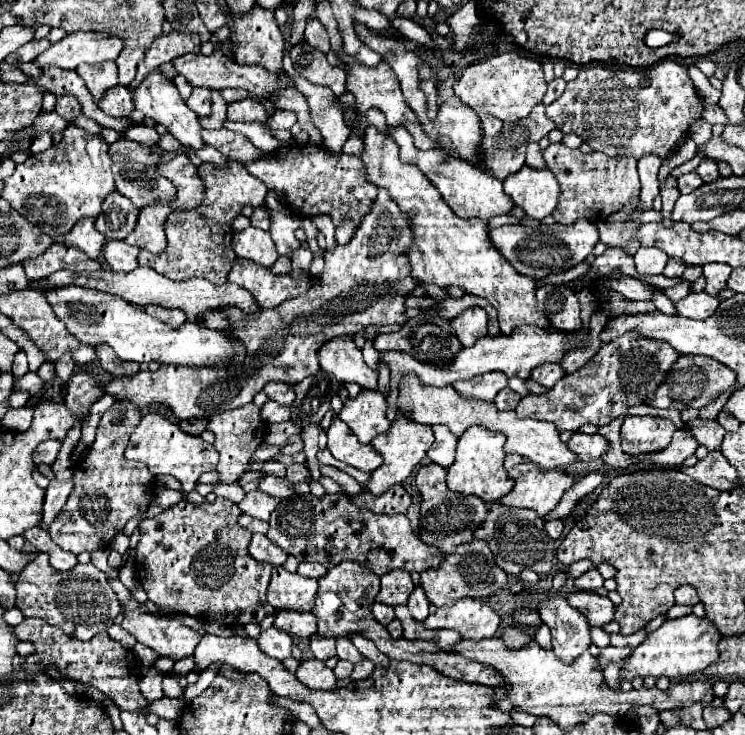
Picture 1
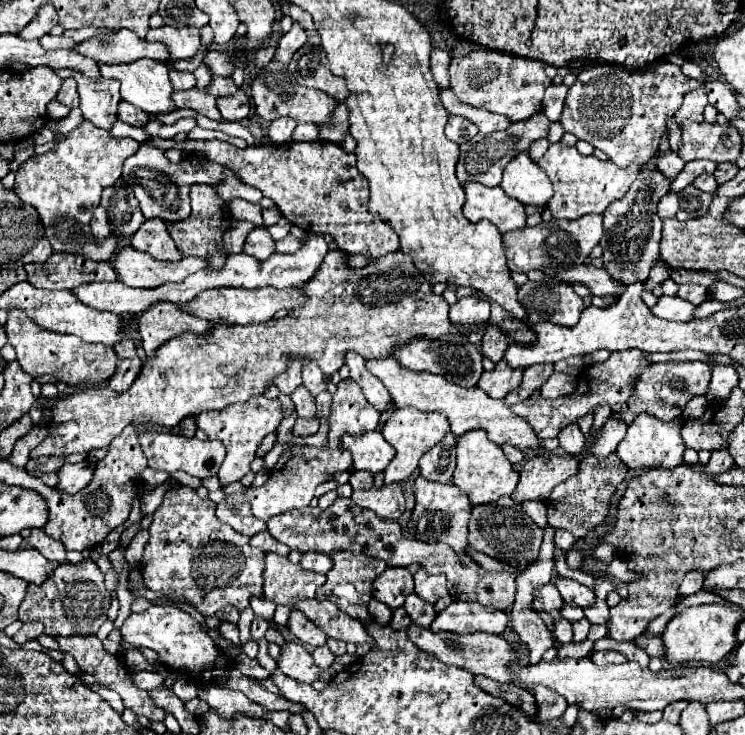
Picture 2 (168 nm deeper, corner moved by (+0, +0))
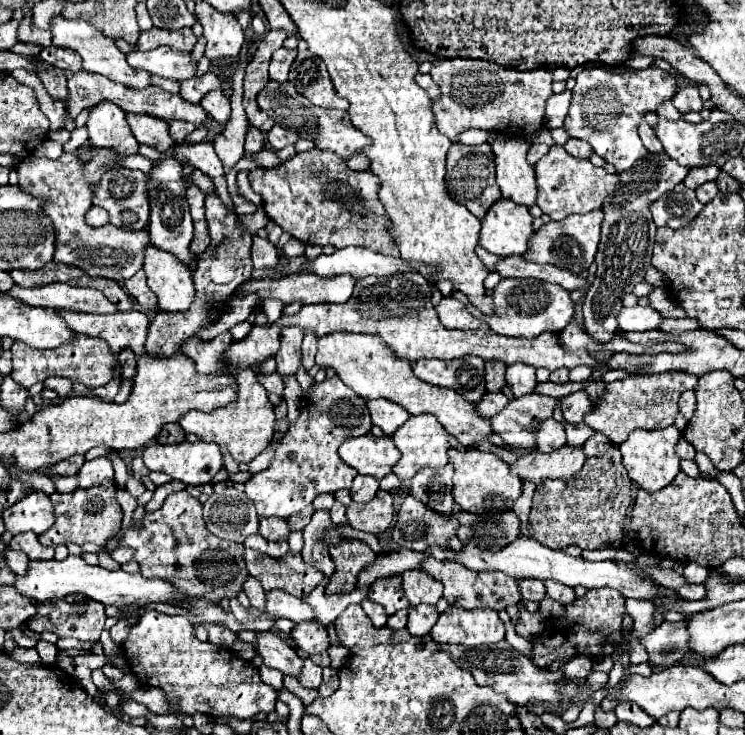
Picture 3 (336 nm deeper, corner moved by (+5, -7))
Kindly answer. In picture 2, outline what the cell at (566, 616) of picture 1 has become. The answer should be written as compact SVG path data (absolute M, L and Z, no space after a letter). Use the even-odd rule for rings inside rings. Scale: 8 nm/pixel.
M544 584L542 588L534 590L534 608L536 608L536 612L546 612L556 620L556 618L560 618L562 604L564 604L564 600L560 598L554 584Z

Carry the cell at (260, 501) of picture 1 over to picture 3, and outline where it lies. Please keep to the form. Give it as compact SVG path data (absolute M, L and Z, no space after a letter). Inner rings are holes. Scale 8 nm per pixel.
M339 377L313 385L313 391L301 399L301 415L285 433L273 463L245 483L245 495L255 503L257 515L291 517L311 505L319 493L351 489L357 471L341 461L339 445L349 437L367 435L371 427L373 423L363 397L357 397Z

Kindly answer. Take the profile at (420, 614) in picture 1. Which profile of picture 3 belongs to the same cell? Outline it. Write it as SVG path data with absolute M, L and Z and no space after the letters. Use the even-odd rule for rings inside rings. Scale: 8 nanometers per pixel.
M417 605L409 607L409 617L407 617L407 631L413 635L427 635L431 627L437 623L439 613L435 611L433 605Z

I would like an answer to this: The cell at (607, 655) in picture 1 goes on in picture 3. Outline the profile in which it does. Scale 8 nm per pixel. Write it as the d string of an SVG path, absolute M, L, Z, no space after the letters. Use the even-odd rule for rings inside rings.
M663 621L659 627L655 627L649 635L641 637L641 645L649 653L649 663L659 667L671 667L679 663L687 655L687 641L689 635L685 631L685 623L671 623Z

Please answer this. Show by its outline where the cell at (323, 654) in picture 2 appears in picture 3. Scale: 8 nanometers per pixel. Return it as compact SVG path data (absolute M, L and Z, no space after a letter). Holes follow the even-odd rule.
M305 659L305 665L303 665L299 681L307 689L317 689L319 683L321 683L321 667L315 665L311 659Z

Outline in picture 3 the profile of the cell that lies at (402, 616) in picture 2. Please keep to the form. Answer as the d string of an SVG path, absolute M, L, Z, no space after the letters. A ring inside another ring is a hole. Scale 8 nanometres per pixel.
M397 611L387 621L389 629L405 629L405 625L407 625L407 611Z

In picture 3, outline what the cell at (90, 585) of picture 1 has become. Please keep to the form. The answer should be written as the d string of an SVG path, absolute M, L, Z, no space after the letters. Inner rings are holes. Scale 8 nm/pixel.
M63 597L45 603L37 603L37 613L27 621L27 627L37 633L51 631L57 637L73 637L79 641L99 641L99 633L105 625L105 605L99 601L89 601L87 597Z

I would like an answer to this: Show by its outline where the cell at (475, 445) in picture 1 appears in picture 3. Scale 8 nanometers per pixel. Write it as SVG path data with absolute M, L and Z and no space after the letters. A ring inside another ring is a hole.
M475 447L465 451L449 449L449 461L455 467L453 475L453 499L455 503L469 513L485 511L509 511L517 497L521 495L521 479L509 473L509 465L495 457L493 453L483 453Z

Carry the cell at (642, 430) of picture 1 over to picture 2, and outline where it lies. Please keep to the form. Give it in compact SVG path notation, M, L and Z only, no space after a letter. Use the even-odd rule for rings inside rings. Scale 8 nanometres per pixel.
M640 414L628 426L626 438L624 438L624 442L620 442L616 452L628 468L664 468L664 470L676 468L676 466L682 464L682 454L684 454L684 448L686 448L684 440L680 436L680 430L682 430L682 424L678 420L662 422L662 420L658 420L650 414Z

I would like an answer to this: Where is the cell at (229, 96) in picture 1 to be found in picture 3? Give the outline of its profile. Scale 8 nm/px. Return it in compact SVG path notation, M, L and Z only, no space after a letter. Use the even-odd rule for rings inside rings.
M205 73L201 77L191 77L187 81L181 81L181 97L185 101L191 103L199 103L201 97L205 97L205 93L209 93L209 89L217 89L221 87L221 79L215 73Z

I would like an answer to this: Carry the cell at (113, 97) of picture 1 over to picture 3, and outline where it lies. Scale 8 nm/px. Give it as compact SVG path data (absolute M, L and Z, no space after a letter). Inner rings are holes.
M131 113L127 115L127 123L133 131L133 137L139 143L147 143L159 151L167 151L173 145L173 139L169 137L169 131L167 131L167 123L157 117Z

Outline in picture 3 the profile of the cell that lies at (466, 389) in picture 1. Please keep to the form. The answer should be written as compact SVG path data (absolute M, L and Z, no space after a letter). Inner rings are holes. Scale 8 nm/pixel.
M515 363L509 365L505 371L505 381L511 387L513 397L523 397L533 393L537 379L535 379L535 367L525 365L525 363Z

